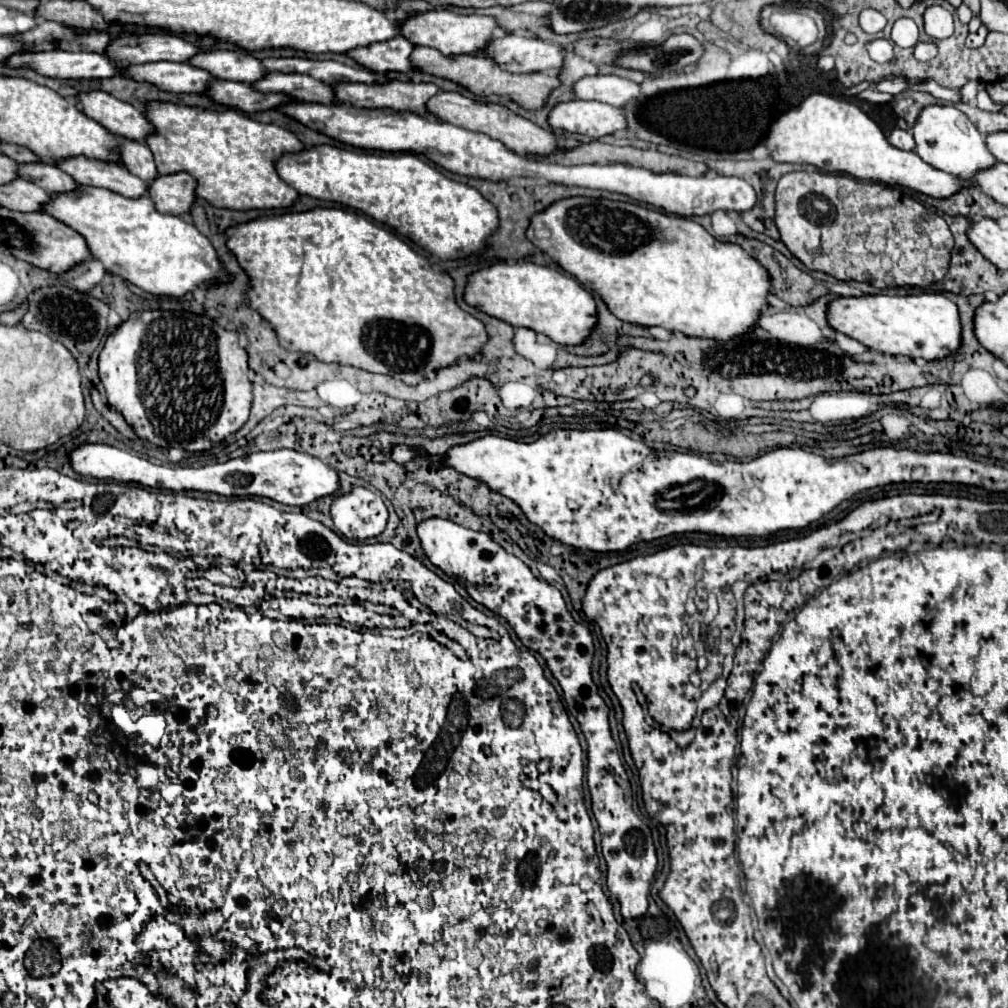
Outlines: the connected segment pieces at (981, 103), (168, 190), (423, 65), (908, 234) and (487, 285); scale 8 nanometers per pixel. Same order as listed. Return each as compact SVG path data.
M983 89L983 91L977 93L977 107L979 107L979 109L985 109L985 111L1001 111L1005 105L1003 105L1003 103L995 103L995 101L989 97L989 93Z
M189 173L159 175L149 185L149 199L159 213L187 213L195 201L195 179Z
M415 47L411 61L417 69L427 71L435 77L443 77L455 83L461 83L463 87L467 87L469 91L473 91L475 95L487 97L487 95L503 95L503 97L511 97L515 103L523 105L525 109L541 109L545 107L549 93L553 89L557 89L561 85L557 75L551 73L527 73L527 75L519 75L519 73L509 73L503 71L493 59L485 57L485 55L457 55L457 57L445 57L443 53L439 53L437 49L431 47Z
M787 173L779 179L775 191L775 223L781 241L787 249L811 271L823 271L841 281L859 281L873 287L927 287L941 281L949 271L953 235L945 219L911 197L905 197L897 187L873 181L859 181L849 175L831 173Z
M501 261L473 271L463 293L467 305L497 317L513 327L527 327L551 337L559 345L581 343L595 327L595 301L571 275L531 261Z

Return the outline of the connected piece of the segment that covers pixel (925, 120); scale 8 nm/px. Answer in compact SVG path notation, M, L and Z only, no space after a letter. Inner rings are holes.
M927 105L913 125L913 137L917 143L915 151L925 163L945 173L957 175L963 181L971 179L977 169L985 169L995 163L995 157L989 153L983 135L965 117L965 113L953 105Z

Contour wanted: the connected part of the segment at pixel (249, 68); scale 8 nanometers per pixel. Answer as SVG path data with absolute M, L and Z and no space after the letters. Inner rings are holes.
M207 51L207 53L199 53L189 63L207 69L217 79L243 81L249 85L257 83L269 73L263 67L263 63L247 51Z

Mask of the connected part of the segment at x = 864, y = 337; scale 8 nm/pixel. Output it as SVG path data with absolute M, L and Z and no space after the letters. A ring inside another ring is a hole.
M935 293L835 297L827 303L827 323L835 331L879 353L901 353L913 359L921 357L927 361L941 359L957 351L961 339L961 325L955 303Z

